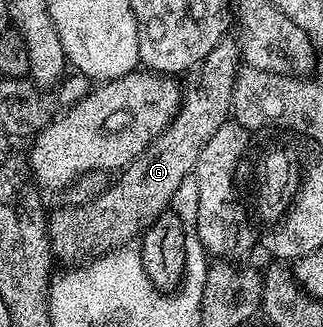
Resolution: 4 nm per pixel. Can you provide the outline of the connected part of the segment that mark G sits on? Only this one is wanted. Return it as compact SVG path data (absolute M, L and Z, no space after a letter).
M225 39L217 43L214 51L206 55L193 69L189 69L182 81L180 106L174 119L152 140L142 152L111 182L107 191L84 206L61 207L51 210L48 219L48 243L52 247L52 256L57 262L65 261L65 266L72 267L77 263L87 262L101 253L109 253L129 244L132 236L139 234L155 217L159 217L171 206L174 193L183 181L193 176L198 155L202 147L229 120L232 112L232 91L236 73L242 67L240 46L235 40Z

